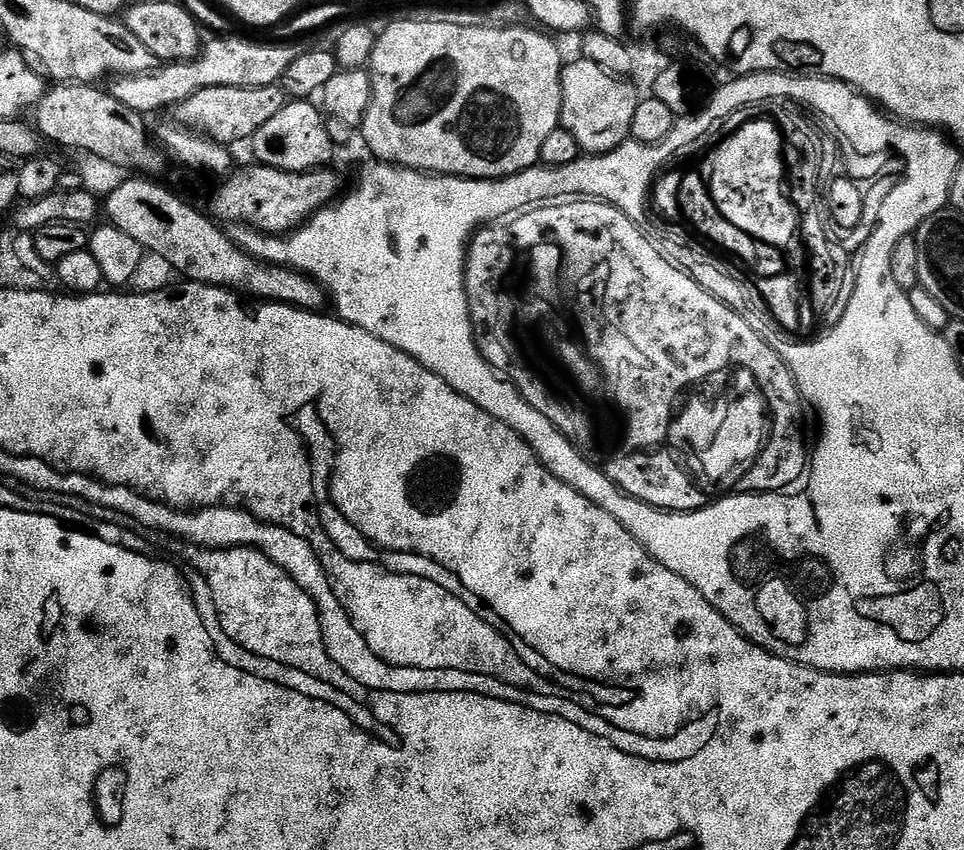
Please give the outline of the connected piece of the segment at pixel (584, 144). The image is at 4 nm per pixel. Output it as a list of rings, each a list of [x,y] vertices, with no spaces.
[[[577,58],[560,69],[560,127],[570,130],[578,138],[581,153],[602,156],[605,152],[620,148],[631,137],[630,122],[634,122],[634,110],[638,110],[642,96],[636,93],[633,81],[602,70],[594,62]]]

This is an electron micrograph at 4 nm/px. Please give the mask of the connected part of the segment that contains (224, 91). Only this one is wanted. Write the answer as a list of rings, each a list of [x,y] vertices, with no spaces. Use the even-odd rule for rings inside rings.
[[[271,84],[261,88],[235,88],[234,86],[214,86],[198,90],[190,98],[177,104],[174,109],[175,123],[192,129],[217,144],[233,146],[239,140],[247,141],[255,132],[262,130],[286,102],[286,93],[280,84]]]

